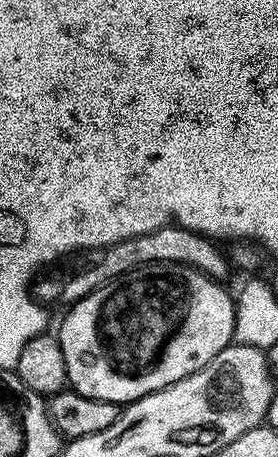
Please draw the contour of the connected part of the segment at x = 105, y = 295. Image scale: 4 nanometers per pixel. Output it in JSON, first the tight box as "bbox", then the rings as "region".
{"bbox":[57,264,237,404],"region":[[[156,264],[154,266],[144,266],[130,274],[122,274],[113,282],[107,282],[103,286],[97,287],[89,296],[85,296],[80,302],[74,303],[71,310],[63,318],[63,323],[57,329],[57,337],[61,344],[61,352],[65,352],[65,368],[67,369],[67,381],[70,389],[77,391],[81,396],[89,396],[93,400],[109,400],[126,404],[135,402],[141,396],[157,392],[209,364],[217,352],[221,352],[226,346],[232,345],[235,337],[235,312],[237,303],[231,299],[229,291],[223,287],[222,281],[205,276],[201,271],[195,270],[191,266],[181,264]]]}

